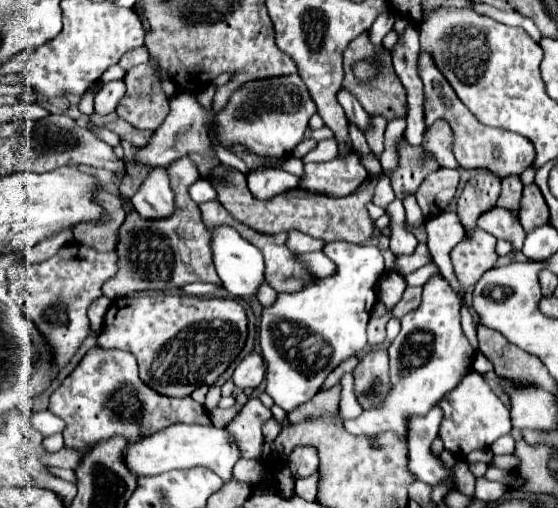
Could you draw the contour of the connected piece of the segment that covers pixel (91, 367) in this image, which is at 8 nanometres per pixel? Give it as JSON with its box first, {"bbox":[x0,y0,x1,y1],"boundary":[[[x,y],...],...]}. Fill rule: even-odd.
{"bbox":[48,346,210,450],"boundary":[[[100,346],[90,348],[74,372],[58,386],[50,396],[48,410],[66,422],[66,446],[78,450],[96,446],[98,440],[112,434],[124,434],[126,440],[134,442],[174,422],[210,424],[208,410],[192,400],[192,396],[168,398],[150,390],[138,378],[136,358],[130,352],[102,350]]]}

